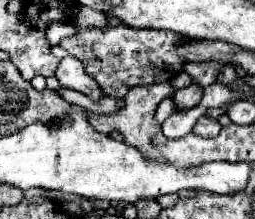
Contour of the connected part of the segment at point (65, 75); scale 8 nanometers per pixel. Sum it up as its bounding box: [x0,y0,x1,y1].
[56,56,102,100]

